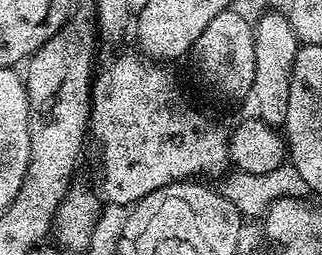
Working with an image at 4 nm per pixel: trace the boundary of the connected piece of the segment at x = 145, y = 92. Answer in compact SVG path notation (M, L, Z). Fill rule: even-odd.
M122 52L115 60L108 61L103 68L101 65L92 85L88 132L92 140L98 143L98 168L102 171L102 177L98 184L96 183L96 188L107 205L133 206L148 194L152 194L152 190L160 190L160 186L198 177L218 178L232 164L228 128L209 120L204 113L197 112L186 101L186 96L178 85L178 76L170 69L173 67L134 52Z

